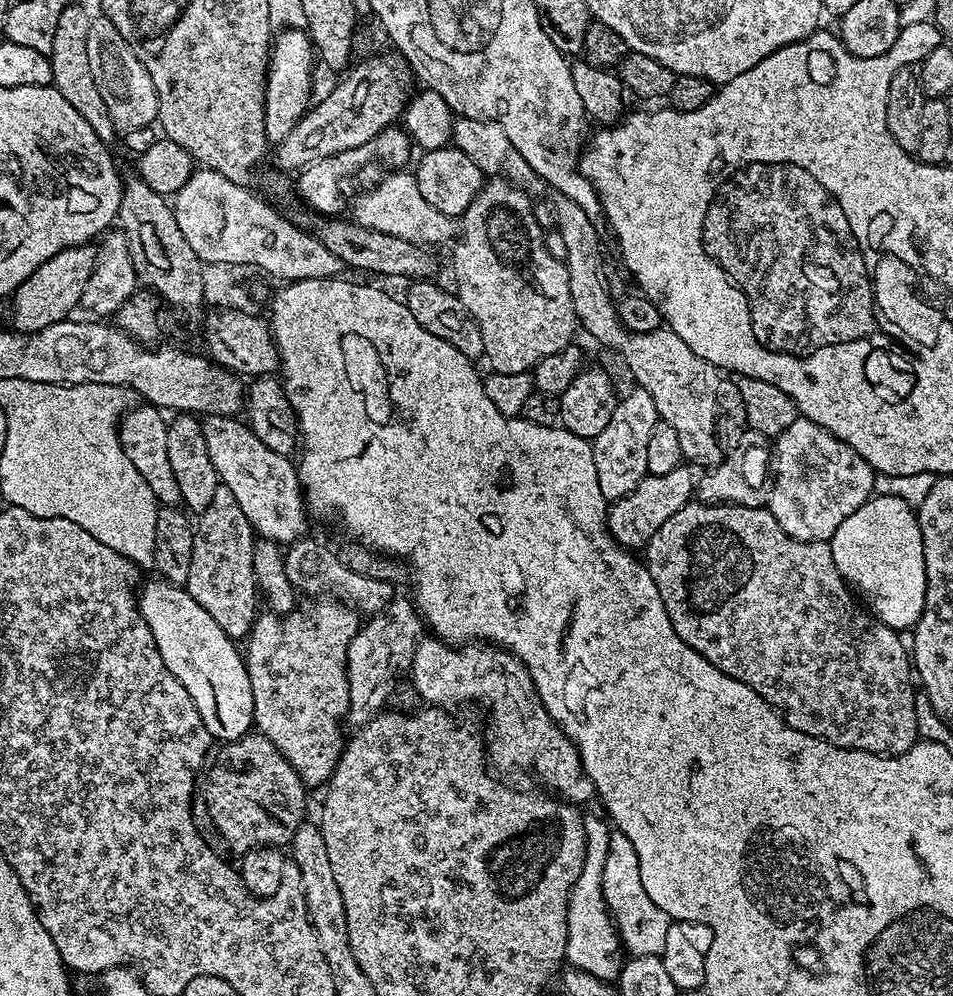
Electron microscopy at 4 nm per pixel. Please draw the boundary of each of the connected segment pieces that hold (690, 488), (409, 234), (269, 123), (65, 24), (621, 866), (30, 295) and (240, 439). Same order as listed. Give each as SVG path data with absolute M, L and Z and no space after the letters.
M681 466L670 470L670 474L645 476L638 487L626 498L615 501L608 510L608 532L625 550L643 549L654 538L656 531L666 522L666 518L674 518L678 510L685 508L693 499L698 483L692 477L693 469Z
M392 170L384 175L388 176L382 177L373 188L366 189L357 198L350 212L351 219L370 230L378 230L394 238L406 238L406 242L425 246L447 245L457 235L457 221L442 214L442 210L434 210L434 206L422 198L422 190L418 190L418 182L411 171Z
M284 30L275 37L274 43L270 49L270 67L268 70L268 87L264 89L264 121L266 122L266 134L268 135L269 141L278 142L282 138L286 138L286 134L290 134L290 130L300 121L301 116L308 111L310 107L310 99L308 95L312 92L312 60L314 61L314 47L311 39L304 30Z
M73 2L70 6L66 6L66 10L62 10L62 18L58 18L58 31L54 34L54 46L50 57L52 62L51 87L56 88L58 94L62 94L62 98L66 98L66 102L70 102L70 106L74 106L74 110L78 110L82 118L86 118L86 122L90 122L94 134L98 134L100 140L112 142L115 136L117 139L118 129L110 118L110 110L106 110L106 102L102 102L102 90L98 90L98 82L94 82L94 73L90 71L90 53L86 50L92 22L93 17L88 16L87 10L80 5L80 2Z
M619 830L613 831L609 838L609 850L606 854L605 866L601 870L599 891L615 921L616 931L621 945L629 948L632 956L660 956L666 946L666 930L670 918L654 902L650 902L650 894L646 894L646 886L642 886L642 874L638 870L638 854Z
M91 243L78 244L42 262L42 266L38 266L30 278L23 280L10 297L11 327L17 332L37 332L54 322L69 319L75 313L72 311L81 307L83 287L86 286L88 275L95 270L96 251Z
M205 415L204 437L206 450L210 450L210 462L224 484L238 498L242 514L252 523L252 531L257 537L275 540L281 546L287 546L305 535L310 521L306 507L304 489L300 487L300 473L295 463L287 456L278 454L266 446L253 434L251 427L236 416Z

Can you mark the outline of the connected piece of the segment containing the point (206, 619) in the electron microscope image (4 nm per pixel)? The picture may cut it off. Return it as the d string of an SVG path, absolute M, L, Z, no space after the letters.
M153 578L144 589L139 589L138 607L142 618L146 618L150 634L154 634L162 662L166 662L170 674L174 674L174 678L186 686L186 694L194 698L194 706L198 706L198 714L202 714L202 722L213 741L227 742L249 735L254 728L254 694L250 690L250 674L241 649L240 652L236 649L239 647L224 633L222 626L218 626L218 622L214 622L214 618L210 618L210 614L206 614L206 610L202 610L194 598L190 598L187 587L159 578Z

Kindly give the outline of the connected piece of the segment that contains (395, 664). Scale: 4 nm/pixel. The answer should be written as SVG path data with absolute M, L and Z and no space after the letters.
M397 595L389 599L388 605L376 613L356 632L348 647L348 703L347 723L363 726L385 707L388 695L392 692L392 679L399 672L411 673L412 659L421 637L422 617L413 601Z

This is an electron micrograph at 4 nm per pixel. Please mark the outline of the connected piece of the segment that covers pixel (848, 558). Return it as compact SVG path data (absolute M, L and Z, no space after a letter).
M873 495L838 526L830 541L834 566L845 581L865 601L872 600L870 611L876 619L897 630L915 629L926 602L926 562L916 513L902 498Z

